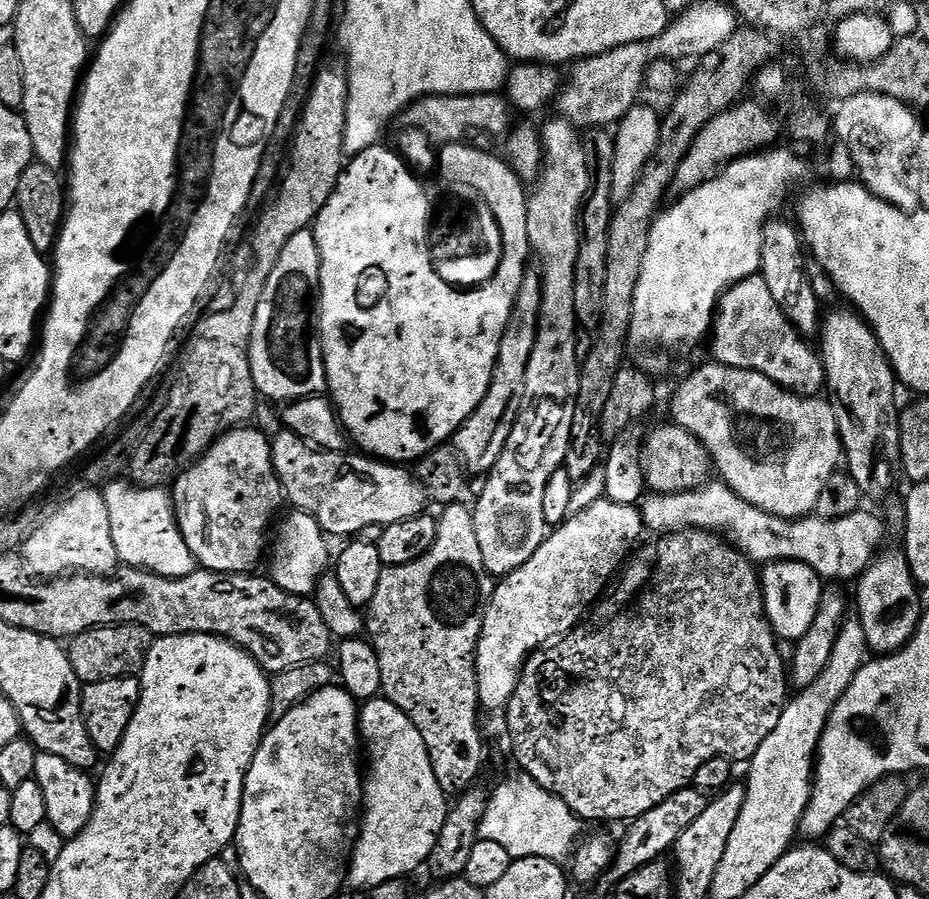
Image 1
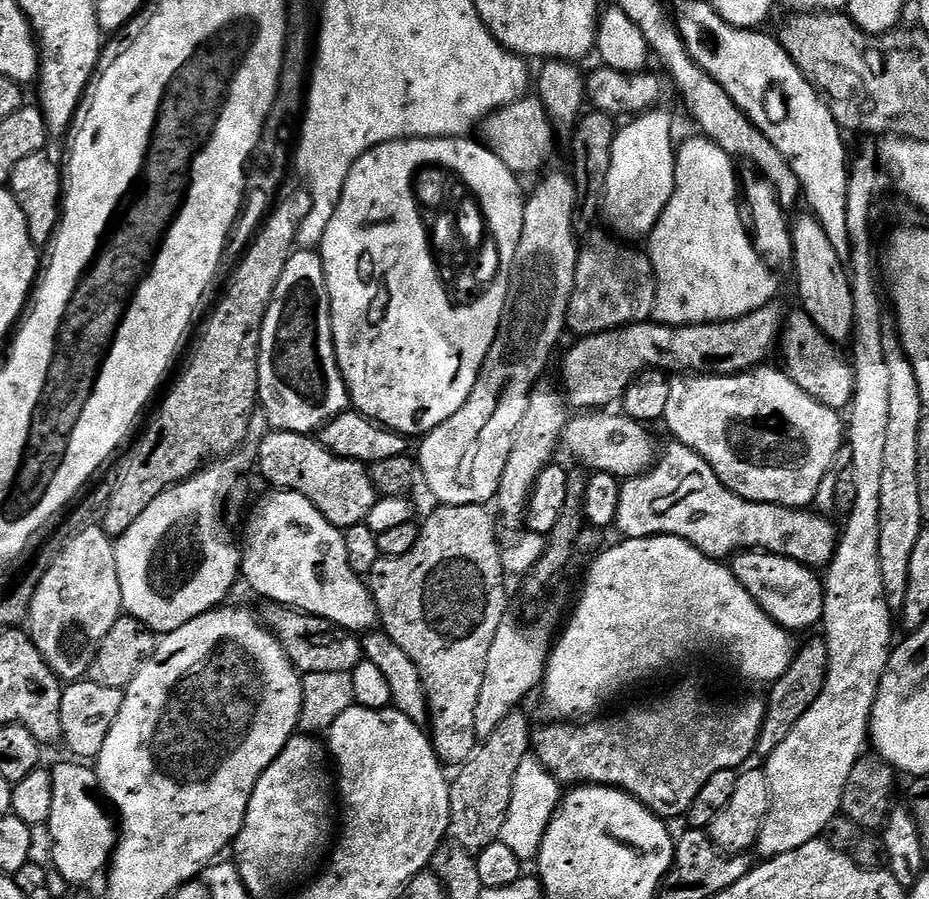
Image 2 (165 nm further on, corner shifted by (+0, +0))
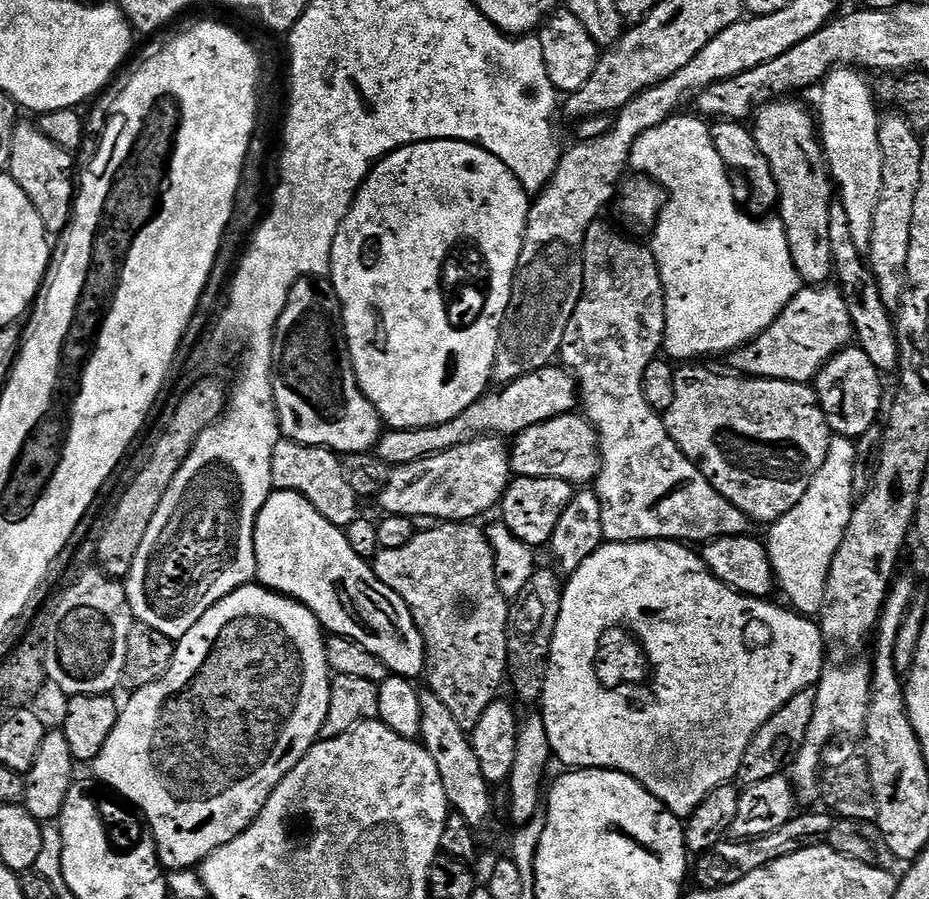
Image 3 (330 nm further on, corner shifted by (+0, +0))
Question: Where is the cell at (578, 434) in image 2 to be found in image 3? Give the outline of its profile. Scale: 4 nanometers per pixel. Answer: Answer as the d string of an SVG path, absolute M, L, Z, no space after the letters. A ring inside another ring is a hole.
M569 414L550 418L550 422L542 422L538 426L530 426L530 430L521 432L510 444L510 468L516 476L526 478L558 478L573 486L584 486L593 481L600 470L600 450L595 428L580 414Z

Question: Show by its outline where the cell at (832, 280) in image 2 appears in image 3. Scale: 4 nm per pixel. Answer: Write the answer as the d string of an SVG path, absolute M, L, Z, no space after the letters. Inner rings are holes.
M781 98L764 105L754 116L754 135L758 142L758 150L762 150L762 154L766 158L766 162L770 162L770 170L774 174L774 182L778 182L778 194L780 195L780 203L778 205L778 219L784 223L784 233L786 234L786 242L790 246L790 258L794 262L794 266L798 270L801 281L808 286L824 286L833 279L832 271L832 251L830 250L830 210L834 203L834 185L828 170L828 162L824 159L824 150L820 143L817 125L808 117L808 112L800 104L795 104L795 99Z

